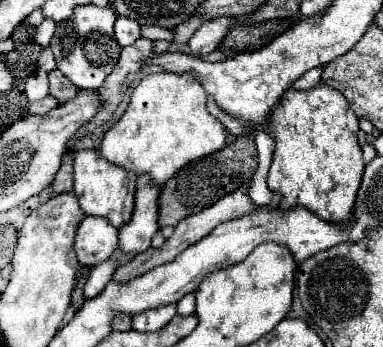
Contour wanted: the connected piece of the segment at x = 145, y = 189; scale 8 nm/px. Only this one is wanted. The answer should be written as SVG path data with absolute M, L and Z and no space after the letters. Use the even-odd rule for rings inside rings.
M147 177L137 179L135 209L129 223L119 229L119 251L125 255L139 255L151 247L151 237L157 227L157 195L159 187L153 187Z

